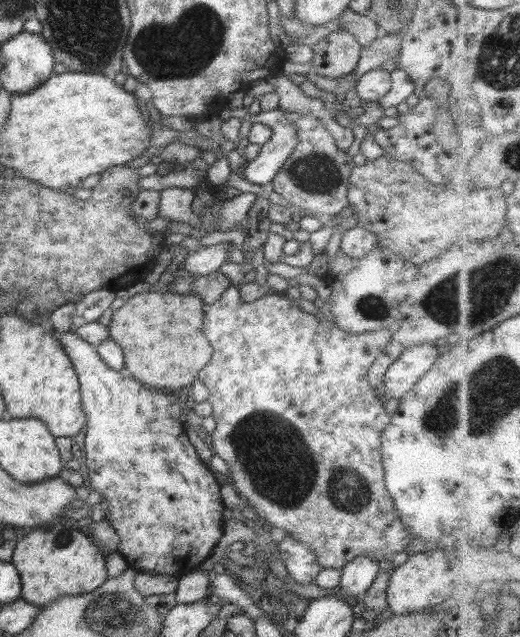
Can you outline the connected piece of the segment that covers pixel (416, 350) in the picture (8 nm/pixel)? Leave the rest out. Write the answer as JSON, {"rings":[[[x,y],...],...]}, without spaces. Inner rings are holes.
{"rings":[[[421,344],[403,350],[383,375],[385,397],[399,400],[433,365],[443,348],[441,344]]]}

